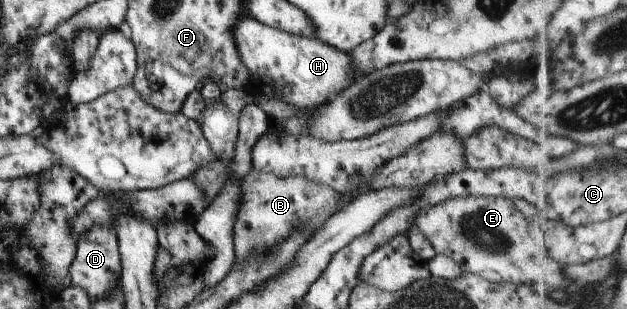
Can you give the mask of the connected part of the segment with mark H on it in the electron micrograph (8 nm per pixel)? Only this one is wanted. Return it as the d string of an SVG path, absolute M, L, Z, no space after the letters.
M239 16L232 32L240 60L249 74L245 88L249 93L281 98L295 107L312 109L355 80L350 53L343 53L320 39L288 34L244 16Z

